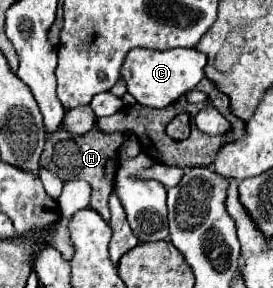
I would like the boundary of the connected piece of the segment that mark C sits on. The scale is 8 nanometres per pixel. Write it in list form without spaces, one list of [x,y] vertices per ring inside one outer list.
[[[135,48],[127,54],[125,66],[121,68],[121,76],[127,82],[127,92],[133,94],[139,104],[151,108],[165,108],[189,90],[193,90],[205,78],[205,64],[207,56],[197,52],[195,48],[173,48],[165,52]]]

